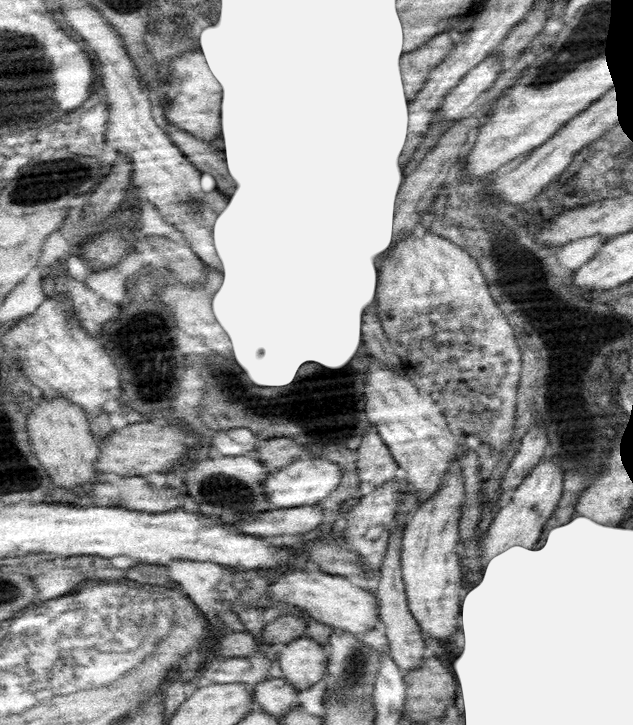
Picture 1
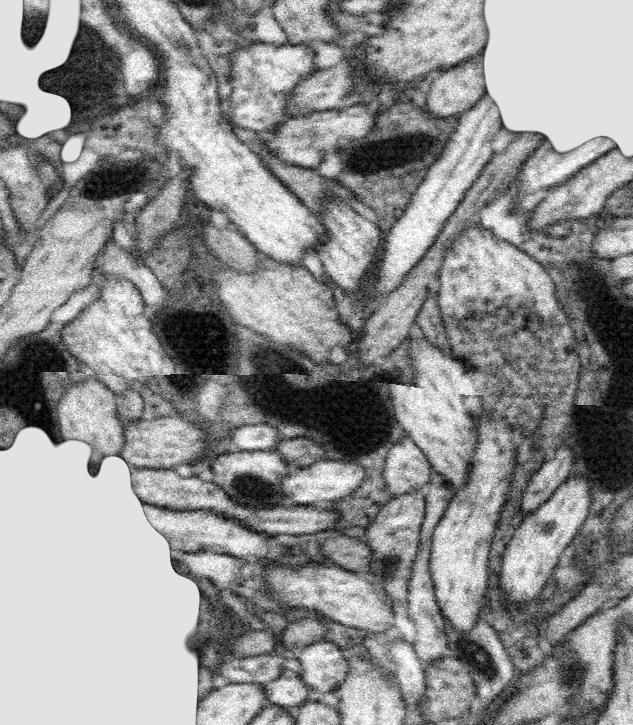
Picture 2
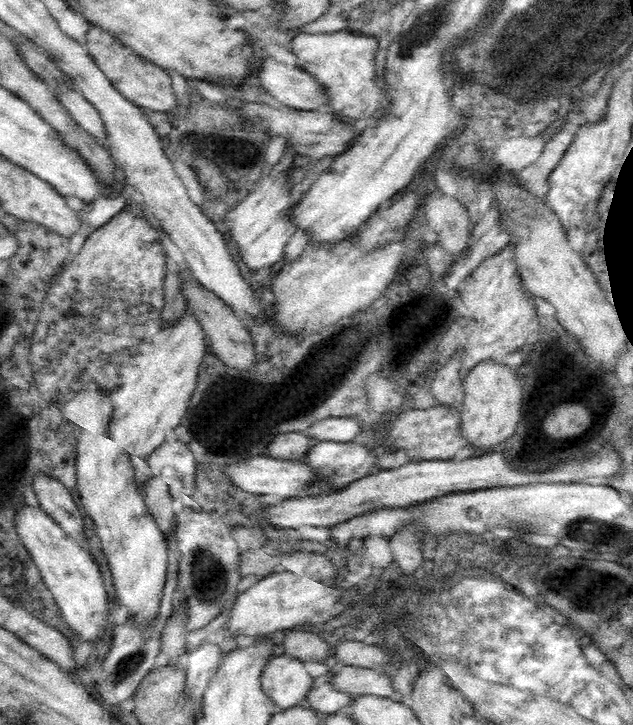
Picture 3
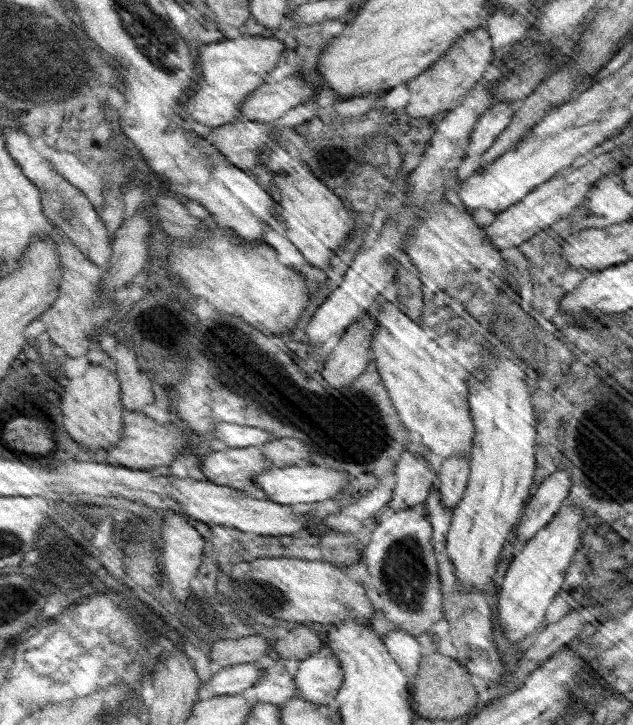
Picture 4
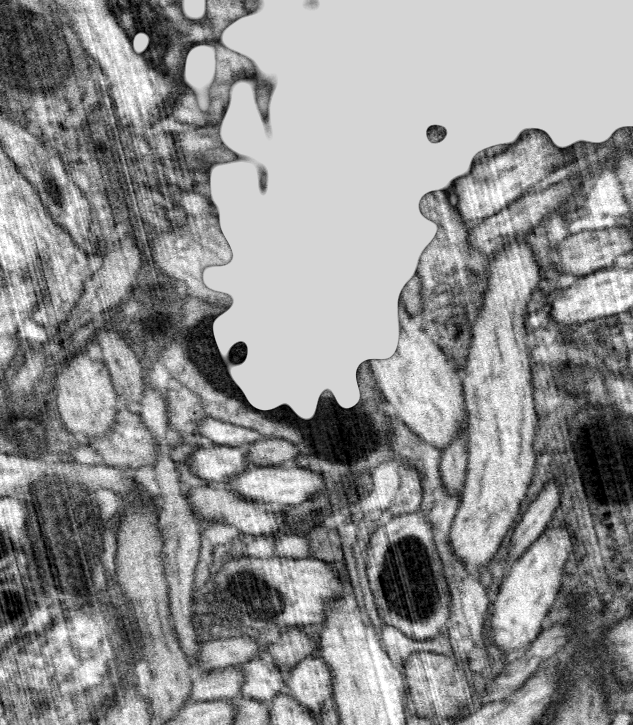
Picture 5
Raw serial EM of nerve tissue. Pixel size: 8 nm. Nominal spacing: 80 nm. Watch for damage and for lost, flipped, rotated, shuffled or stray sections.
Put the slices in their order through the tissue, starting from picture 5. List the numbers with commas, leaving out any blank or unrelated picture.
5, 4, 3, 2, 1

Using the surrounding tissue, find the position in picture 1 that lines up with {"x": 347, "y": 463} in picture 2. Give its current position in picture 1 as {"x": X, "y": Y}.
{"x": 314, "y": 464}

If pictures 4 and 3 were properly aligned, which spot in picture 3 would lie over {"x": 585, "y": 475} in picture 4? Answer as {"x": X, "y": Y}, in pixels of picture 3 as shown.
{"x": 25, "y": 488}

